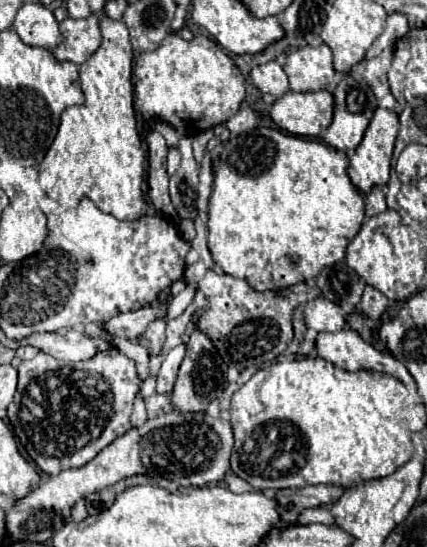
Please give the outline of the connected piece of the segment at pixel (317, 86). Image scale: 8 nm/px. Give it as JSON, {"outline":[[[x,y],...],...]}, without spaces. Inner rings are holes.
{"outline":[[[328,45],[302,47],[286,57],[284,71],[290,79],[290,91],[306,93],[328,89],[336,81],[332,51]]]}

